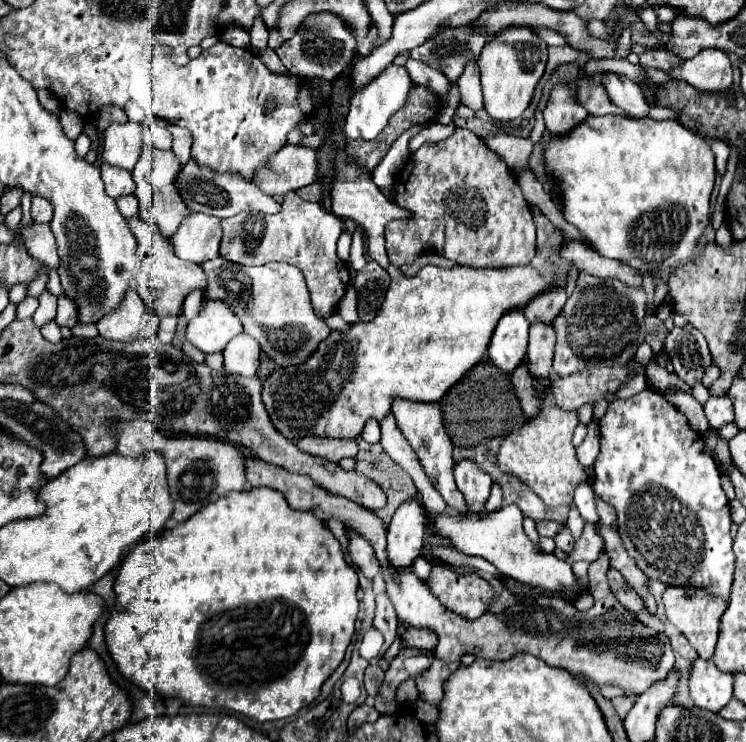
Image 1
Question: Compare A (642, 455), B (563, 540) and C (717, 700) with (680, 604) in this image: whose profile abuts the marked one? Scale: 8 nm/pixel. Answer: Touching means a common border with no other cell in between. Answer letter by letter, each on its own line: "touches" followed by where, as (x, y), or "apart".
A: touches (701, 588)
B: apart
C: touches (704, 658)

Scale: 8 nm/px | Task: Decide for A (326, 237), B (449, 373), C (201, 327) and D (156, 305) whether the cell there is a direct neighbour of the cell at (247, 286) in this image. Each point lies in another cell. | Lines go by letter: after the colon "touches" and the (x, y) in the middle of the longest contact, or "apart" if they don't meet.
A: touches (283, 262)
B: touches (309, 357)
C: touches (231, 308)
D: touches (204, 275)

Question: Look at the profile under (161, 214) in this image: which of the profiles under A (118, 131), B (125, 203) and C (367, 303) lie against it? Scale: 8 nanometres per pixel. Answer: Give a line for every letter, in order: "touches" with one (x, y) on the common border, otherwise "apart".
A: touches (137, 159)
B: touches (137, 202)
C: apart

